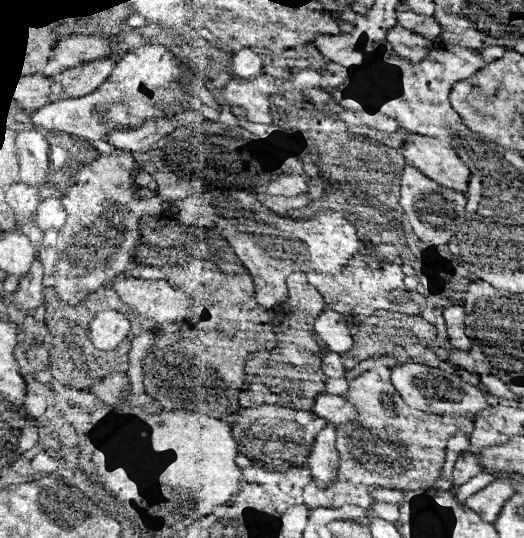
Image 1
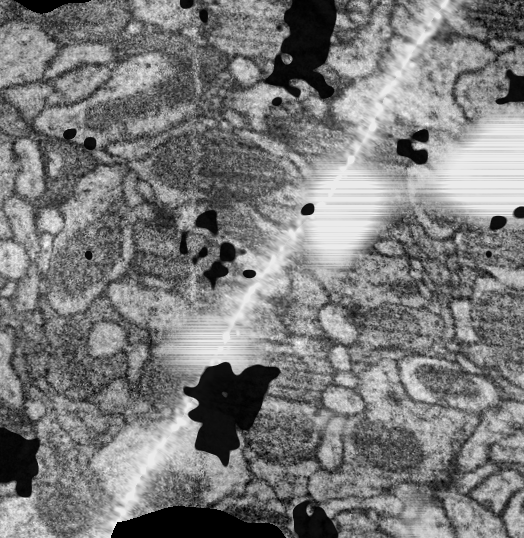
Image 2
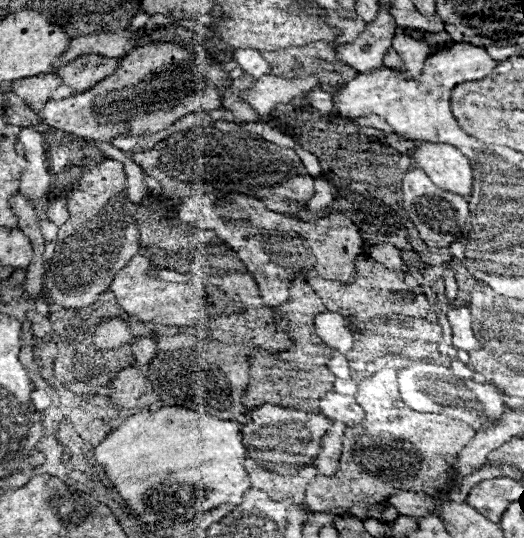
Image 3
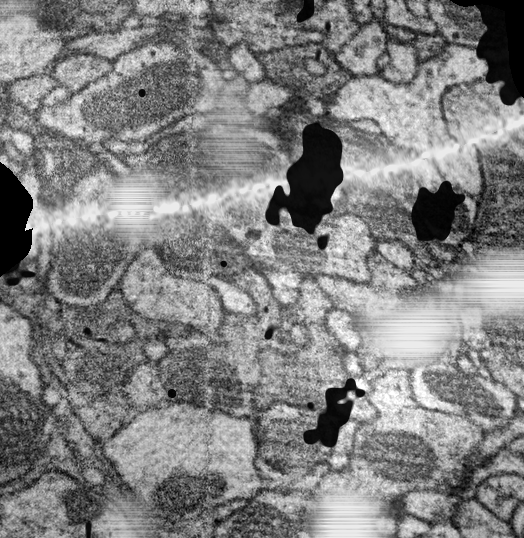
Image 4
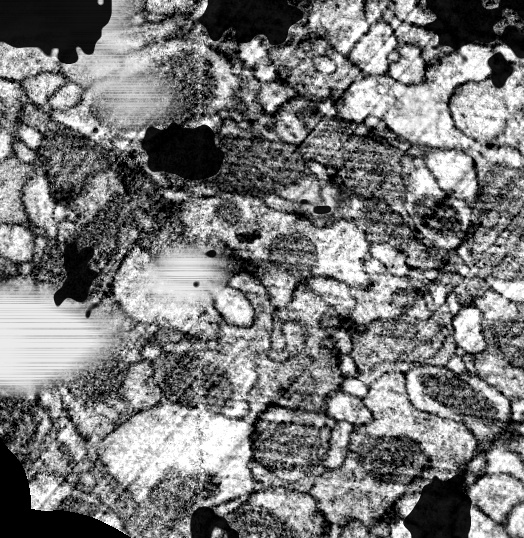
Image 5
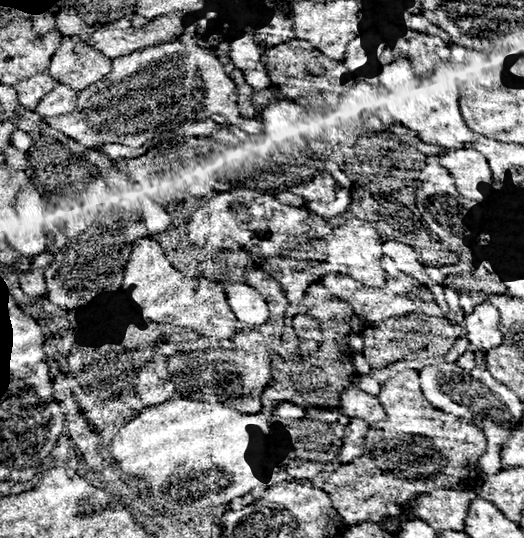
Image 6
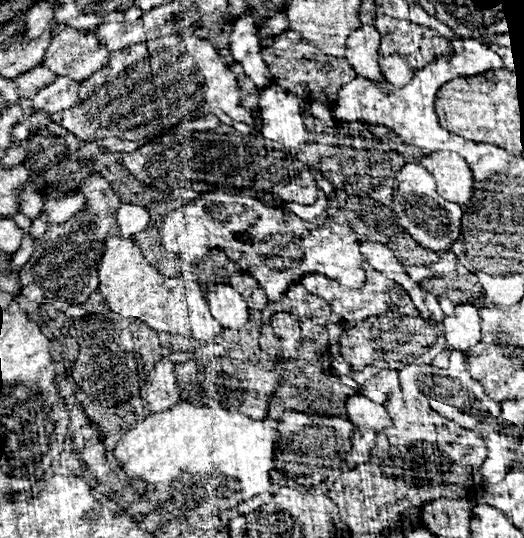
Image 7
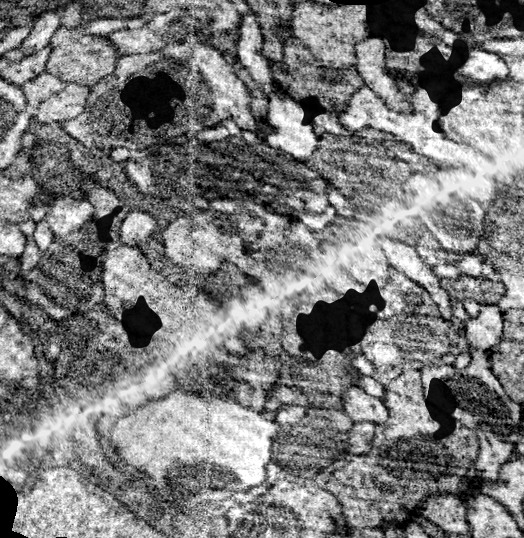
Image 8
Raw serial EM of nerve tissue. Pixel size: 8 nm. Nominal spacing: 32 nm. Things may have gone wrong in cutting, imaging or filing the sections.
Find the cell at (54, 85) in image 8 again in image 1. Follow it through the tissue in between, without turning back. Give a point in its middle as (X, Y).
(30, 93)

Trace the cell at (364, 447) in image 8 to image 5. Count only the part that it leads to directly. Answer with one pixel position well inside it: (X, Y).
(339, 443)

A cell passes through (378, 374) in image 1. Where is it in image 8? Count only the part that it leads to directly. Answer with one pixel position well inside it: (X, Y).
(419, 452)

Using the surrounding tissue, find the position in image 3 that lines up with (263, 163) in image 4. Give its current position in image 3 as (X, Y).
(270, 157)

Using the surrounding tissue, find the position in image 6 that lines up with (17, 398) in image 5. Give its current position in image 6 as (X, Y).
(28, 395)

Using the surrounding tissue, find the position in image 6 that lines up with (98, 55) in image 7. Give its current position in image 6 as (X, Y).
(100, 62)

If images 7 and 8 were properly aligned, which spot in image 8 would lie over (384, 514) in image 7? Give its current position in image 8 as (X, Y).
(378, 506)

